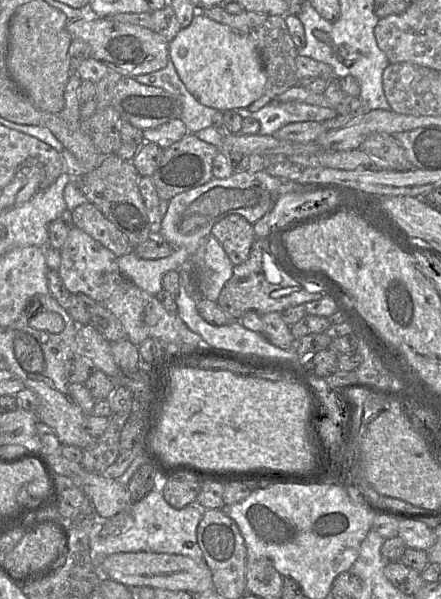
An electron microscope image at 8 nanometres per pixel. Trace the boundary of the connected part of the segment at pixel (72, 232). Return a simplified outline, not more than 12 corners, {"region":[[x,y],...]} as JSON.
{"region":[[76,226],[60,249],[58,274],[71,294],[101,302],[100,275],[118,257]]}

